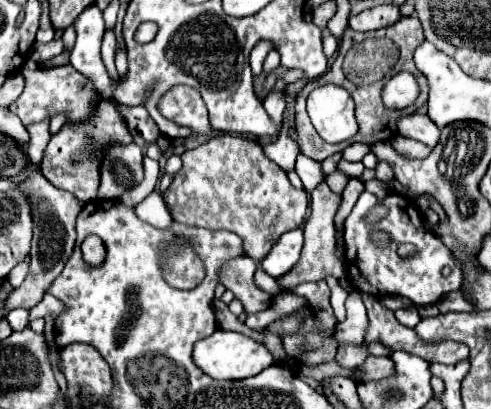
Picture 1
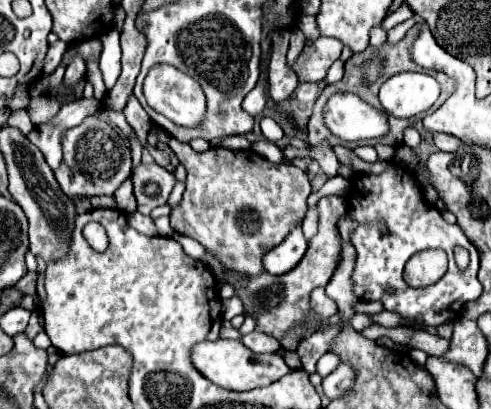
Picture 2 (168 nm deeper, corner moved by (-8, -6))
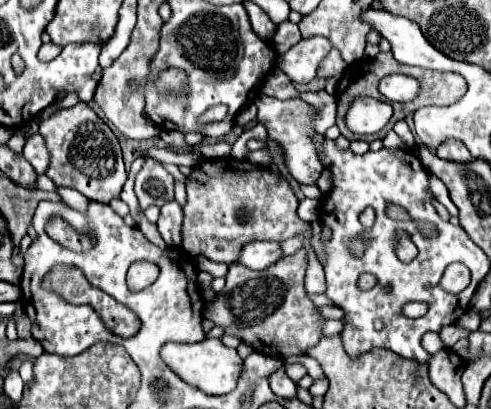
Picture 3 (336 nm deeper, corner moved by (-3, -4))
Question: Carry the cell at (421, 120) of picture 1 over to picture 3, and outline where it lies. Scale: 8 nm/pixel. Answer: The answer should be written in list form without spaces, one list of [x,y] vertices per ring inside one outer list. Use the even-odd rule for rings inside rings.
[[[445,139],[439,147],[437,147],[437,151],[435,151],[439,157],[443,157],[443,159],[447,159],[447,161],[459,161],[459,163],[463,163],[463,161],[471,161],[473,157],[471,157],[471,153],[467,151],[467,147],[463,145],[463,143],[459,143],[459,141],[451,141],[451,139]]]

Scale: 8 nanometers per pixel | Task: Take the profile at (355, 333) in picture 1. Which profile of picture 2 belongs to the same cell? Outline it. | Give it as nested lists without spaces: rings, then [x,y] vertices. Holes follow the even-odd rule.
[[[326,353],[326,355],[322,355],[320,361],[316,363],[316,373],[318,373],[320,377],[326,377],[328,373],[334,371],[336,365],[338,365],[338,357],[336,357],[334,353]]]

